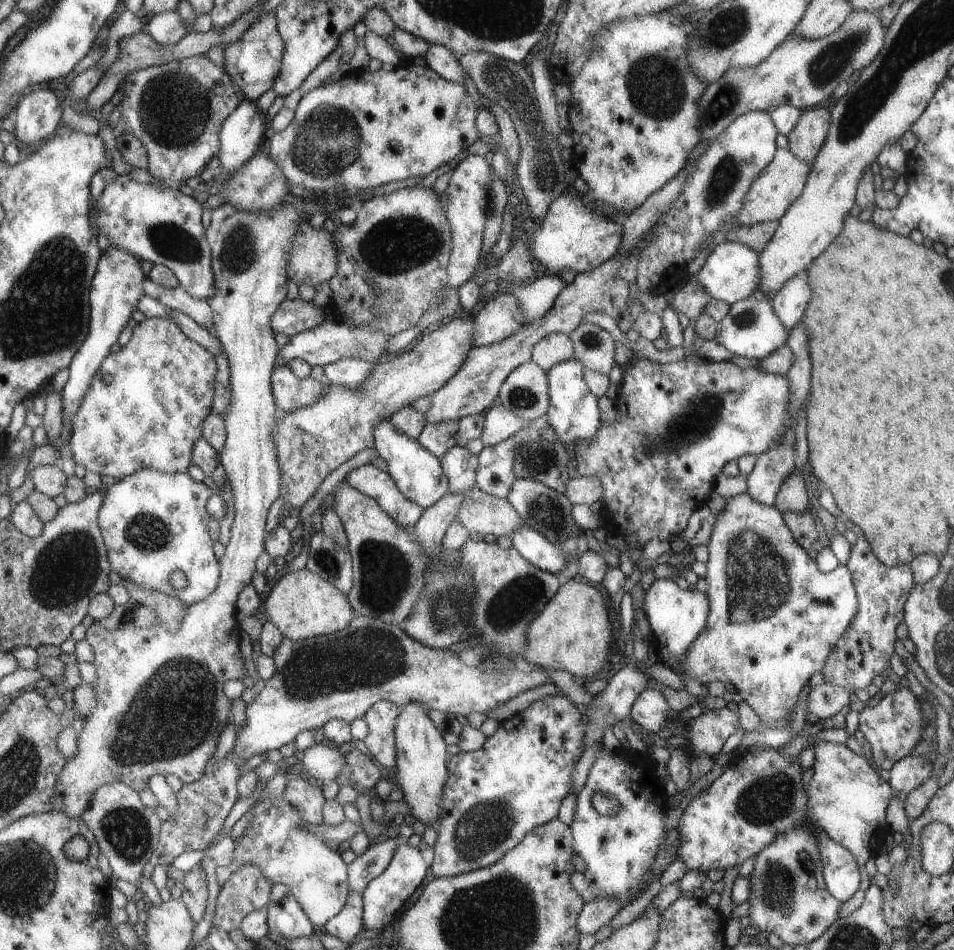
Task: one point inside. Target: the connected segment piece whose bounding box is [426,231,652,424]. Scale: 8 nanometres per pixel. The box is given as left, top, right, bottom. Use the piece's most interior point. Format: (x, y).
(603, 290)

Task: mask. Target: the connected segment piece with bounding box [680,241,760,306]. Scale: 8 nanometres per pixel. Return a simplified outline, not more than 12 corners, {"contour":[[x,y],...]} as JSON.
{"contour":[[719,243],[695,281],[729,306],[760,284],[758,252]]}

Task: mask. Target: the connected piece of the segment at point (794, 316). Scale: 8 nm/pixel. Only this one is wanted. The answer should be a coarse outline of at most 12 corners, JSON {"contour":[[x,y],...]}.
{"contour":[[806,271],[788,278],[771,297],[788,332],[811,298]]}

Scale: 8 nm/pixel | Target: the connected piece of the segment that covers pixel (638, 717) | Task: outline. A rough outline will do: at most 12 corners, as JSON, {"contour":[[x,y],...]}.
{"contour":[[641,691],[629,718],[649,733],[659,733],[669,720],[661,691]]}

